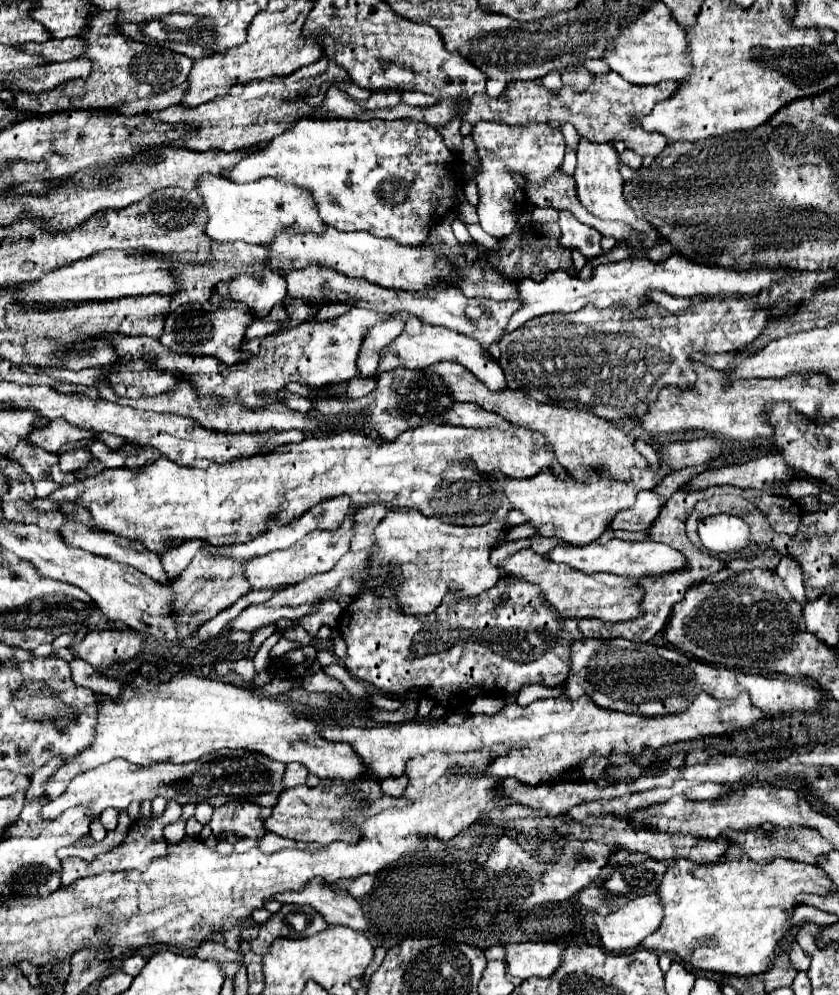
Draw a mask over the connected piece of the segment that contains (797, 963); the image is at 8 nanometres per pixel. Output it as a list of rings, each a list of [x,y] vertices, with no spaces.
[[[795,941],[788,952],[792,966],[798,971],[807,972],[810,967],[810,957],[802,950],[800,945]]]

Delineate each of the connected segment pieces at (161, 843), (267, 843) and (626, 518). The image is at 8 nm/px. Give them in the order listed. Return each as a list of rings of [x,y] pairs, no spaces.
[[[146,818],[146,820],[138,820],[130,830],[128,830],[128,836],[126,840],[116,846],[116,848],[99,854],[92,862],[87,862],[89,866],[89,875],[98,875],[104,872],[120,872],[132,870],[144,870],[148,866],[150,860],[154,858],[162,858],[162,856],[168,856],[168,844],[164,840],[164,820],[162,818]]]
[[[266,830],[266,834],[264,834],[264,838],[260,838],[260,840],[256,840],[258,842],[258,848],[264,852],[264,854],[272,854],[272,852],[276,852],[276,850],[282,850],[282,848],[286,848],[286,846],[308,846],[308,844],[300,844],[300,842],[292,842],[292,840],[284,840],[284,838],[280,838],[280,836],[276,836],[276,834],[272,834],[272,832],[268,832]]]
[[[642,490],[638,492],[636,496],[636,504],[628,510],[620,510],[612,522],[610,522],[610,528],[608,530],[648,530],[650,524],[654,522],[656,514],[660,512],[660,506],[662,506],[662,500],[656,492],[650,492],[650,490]]]

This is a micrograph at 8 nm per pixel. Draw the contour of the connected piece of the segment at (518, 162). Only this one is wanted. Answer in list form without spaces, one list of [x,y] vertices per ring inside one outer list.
[[[478,122],[472,128],[472,140],[478,154],[478,216],[480,226],[494,238],[508,236],[522,212],[522,188],[516,176],[532,184],[544,184],[562,164],[566,142],[558,128],[552,126],[504,126],[498,122]]]

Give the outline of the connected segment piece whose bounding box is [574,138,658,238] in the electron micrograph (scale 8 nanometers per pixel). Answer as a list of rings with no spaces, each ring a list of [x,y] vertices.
[[[580,138],[578,148],[576,148],[576,156],[578,156],[578,166],[574,172],[574,180],[576,180],[576,196],[580,198],[580,202],[584,204],[584,208],[588,212],[592,212],[594,216],[602,218],[602,220],[620,220],[620,222],[628,222],[630,226],[636,226],[636,230],[644,230],[646,234],[652,234],[652,238],[658,236],[658,232],[650,226],[648,220],[638,218],[630,206],[624,202],[622,196],[622,176],[618,172],[618,152],[616,148],[608,142],[608,144],[594,144],[586,138]]]

